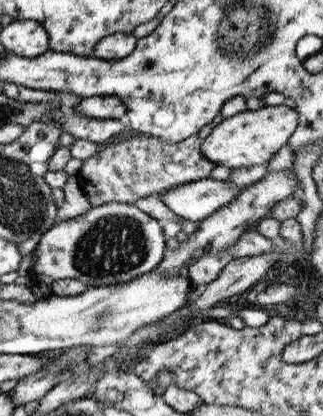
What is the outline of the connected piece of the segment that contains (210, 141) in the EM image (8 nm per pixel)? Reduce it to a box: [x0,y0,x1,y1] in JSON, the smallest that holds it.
[199,105,298,169]

